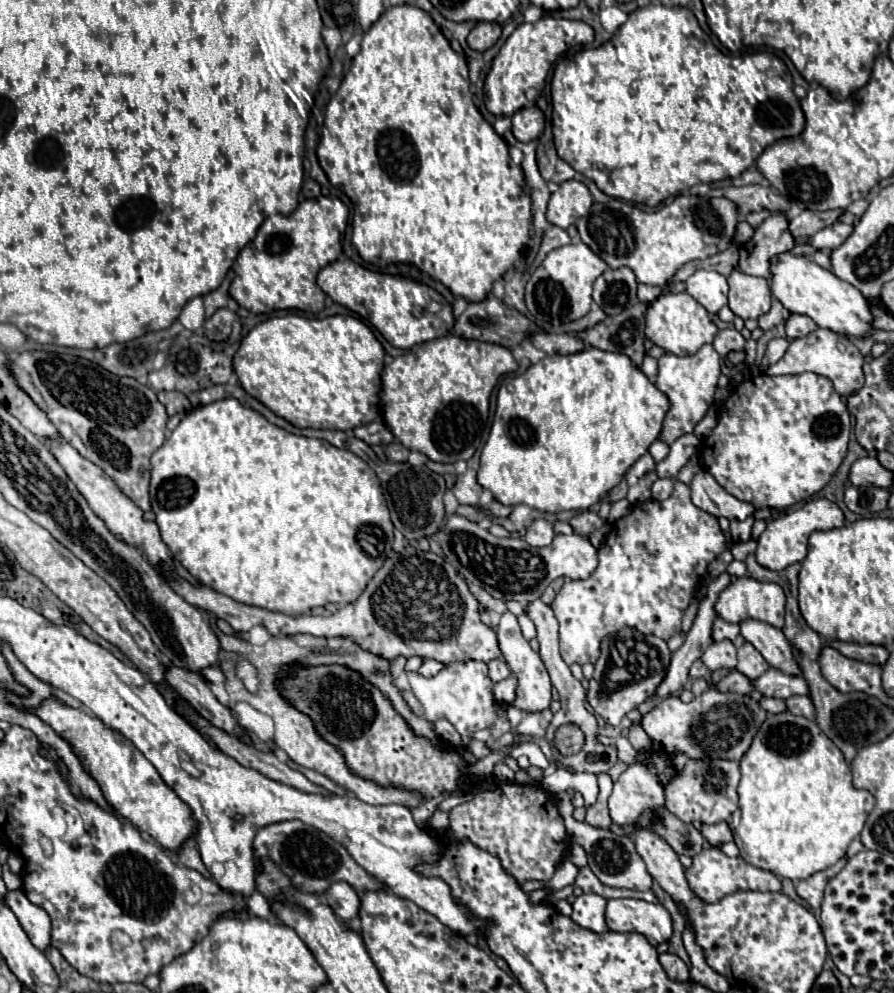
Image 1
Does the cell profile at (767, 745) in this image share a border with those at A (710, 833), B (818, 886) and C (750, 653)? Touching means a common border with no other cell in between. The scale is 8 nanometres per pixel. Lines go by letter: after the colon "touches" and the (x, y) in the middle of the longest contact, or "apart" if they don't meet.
A: touches (730, 830)
B: touches (809, 876)
C: apart

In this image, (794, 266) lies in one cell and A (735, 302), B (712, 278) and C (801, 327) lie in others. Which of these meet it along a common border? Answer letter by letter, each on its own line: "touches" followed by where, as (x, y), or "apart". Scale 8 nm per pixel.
A: touches (769, 289)
B: apart
C: touches (806, 315)

